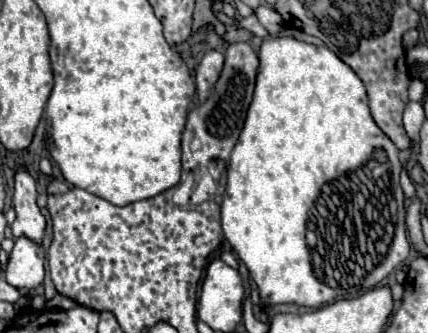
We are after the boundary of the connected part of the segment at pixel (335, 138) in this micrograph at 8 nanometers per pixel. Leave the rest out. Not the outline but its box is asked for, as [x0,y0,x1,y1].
[222,36,410,308]

